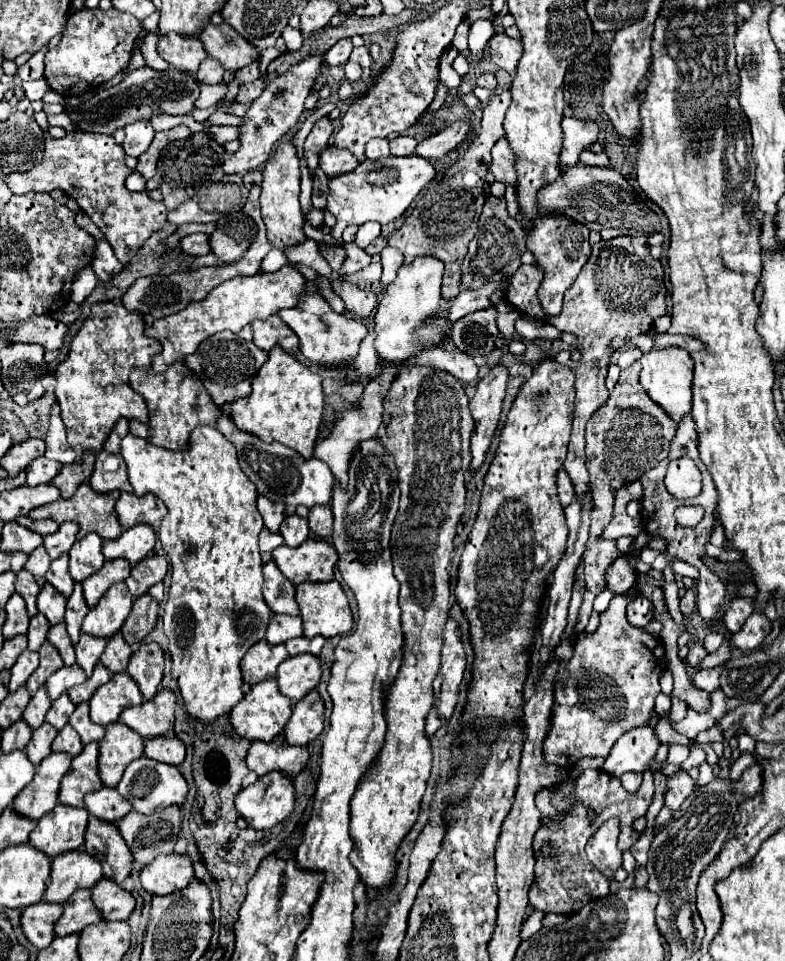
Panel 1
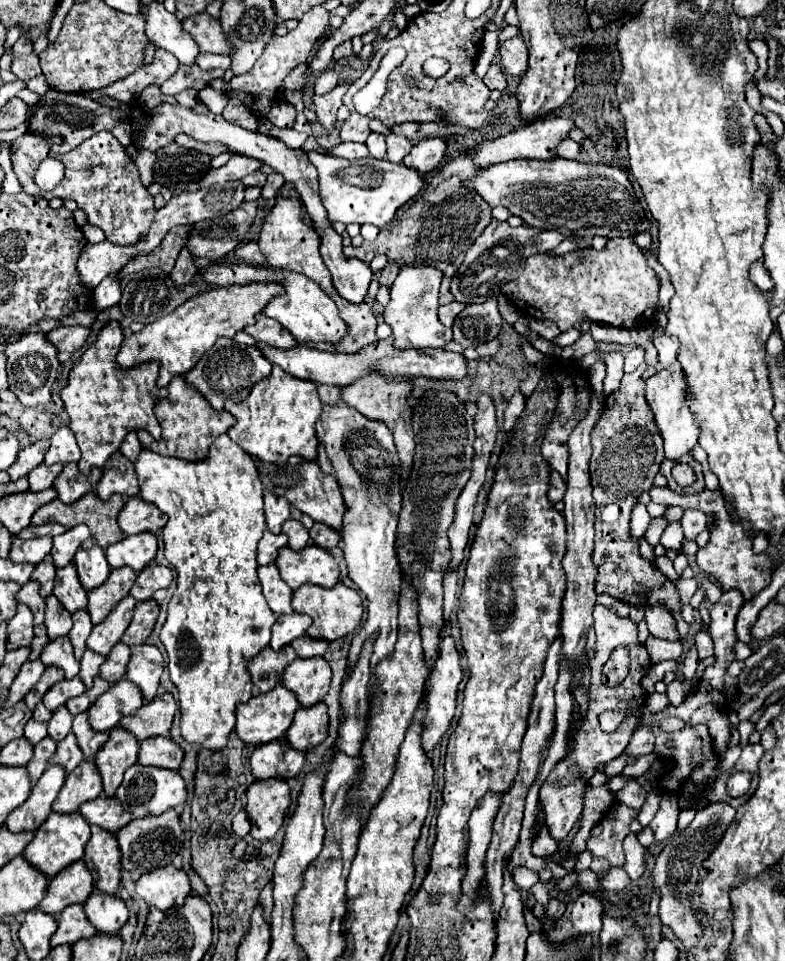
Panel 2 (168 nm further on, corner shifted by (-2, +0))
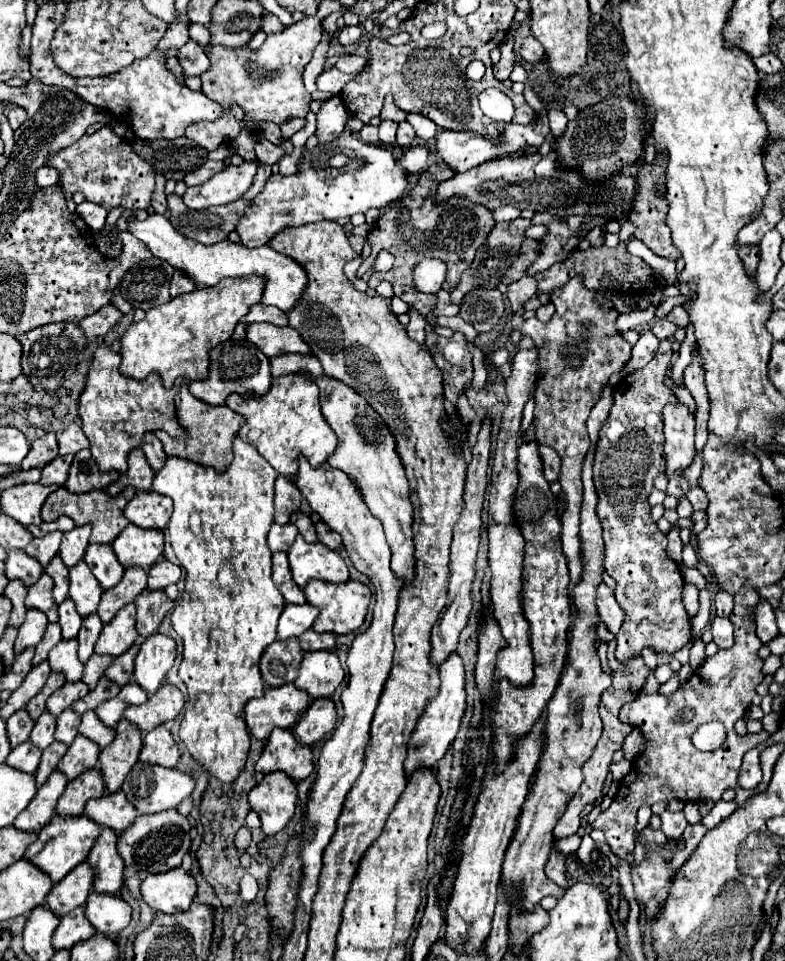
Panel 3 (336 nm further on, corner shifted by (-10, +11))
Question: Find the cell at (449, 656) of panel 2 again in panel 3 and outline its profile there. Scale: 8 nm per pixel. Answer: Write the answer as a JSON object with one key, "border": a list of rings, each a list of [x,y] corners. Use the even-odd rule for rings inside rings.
{"border":[[[452,652],[452,656],[448,656],[448,660],[444,660],[444,664],[440,666],[438,694],[434,696],[434,700],[430,700],[426,704],[426,710],[420,716],[420,720],[418,720],[414,732],[412,732],[412,738],[410,738],[410,744],[408,744],[408,758],[404,762],[406,774],[412,774],[420,766],[432,768],[446,754],[448,746],[452,744],[452,740],[454,740],[454,736],[458,732],[464,708],[466,708],[464,664],[462,664],[462,658],[456,652]]]}

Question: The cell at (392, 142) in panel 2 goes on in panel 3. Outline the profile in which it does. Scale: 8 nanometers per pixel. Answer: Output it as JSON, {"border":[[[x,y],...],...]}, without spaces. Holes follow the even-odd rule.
{"border":[[[402,122],[400,126],[398,126],[398,136],[396,136],[398,140],[398,146],[400,148],[410,148],[412,146],[412,142],[414,142],[414,138],[416,138],[416,134],[414,134],[414,128],[408,124],[408,122]]]}

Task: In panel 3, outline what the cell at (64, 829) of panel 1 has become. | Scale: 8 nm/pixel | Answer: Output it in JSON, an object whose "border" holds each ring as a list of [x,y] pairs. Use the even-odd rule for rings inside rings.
{"border":[[[54,814],[50,824],[46,824],[40,834],[38,840],[34,844],[28,846],[24,858],[30,860],[32,864],[36,864],[42,872],[46,872],[52,882],[60,882],[76,864],[84,862],[94,840],[100,836],[100,826],[92,824],[92,820],[88,820],[88,816],[58,816]]]}

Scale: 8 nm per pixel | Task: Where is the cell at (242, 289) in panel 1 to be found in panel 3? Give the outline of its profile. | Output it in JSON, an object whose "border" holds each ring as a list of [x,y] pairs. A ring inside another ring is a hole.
{"border":[[[248,276],[244,280],[220,280],[216,286],[206,286],[206,288],[196,288],[190,294],[176,296],[168,304],[156,306],[146,312],[146,318],[140,322],[134,322],[126,334],[122,336],[122,374],[132,376],[136,380],[146,378],[152,372],[158,372],[164,380],[166,388],[174,386],[176,378],[186,378],[186,380],[202,380],[208,376],[208,350],[218,346],[220,342],[228,340],[236,328],[236,324],[248,314],[250,306],[260,302],[260,296],[264,292],[264,276]]]}

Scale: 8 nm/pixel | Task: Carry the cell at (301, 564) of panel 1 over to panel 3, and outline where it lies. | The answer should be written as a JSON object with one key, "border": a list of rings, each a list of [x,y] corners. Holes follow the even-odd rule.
{"border":[[[300,534],[288,552],[288,560],[294,582],[300,588],[304,588],[312,578],[326,582],[346,582],[350,578],[346,562],[338,552],[332,552],[320,542],[308,544]]]}

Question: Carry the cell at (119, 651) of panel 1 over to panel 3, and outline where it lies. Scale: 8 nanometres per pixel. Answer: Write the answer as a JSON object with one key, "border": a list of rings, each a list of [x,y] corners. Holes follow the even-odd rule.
{"border":[[[132,644],[132,648],[128,648],[120,658],[114,658],[114,662],[106,668],[104,676],[110,678],[112,682],[124,686],[128,682],[132,682],[132,672],[134,672],[134,660],[136,660],[136,654],[138,654],[138,648],[140,644]]]}

